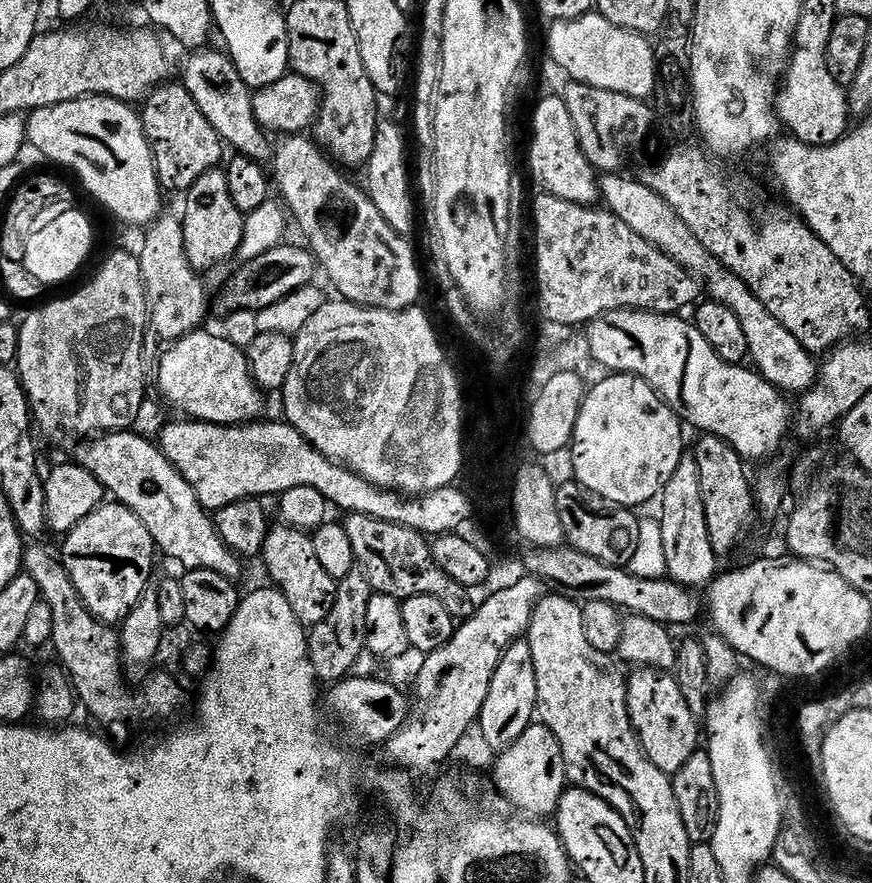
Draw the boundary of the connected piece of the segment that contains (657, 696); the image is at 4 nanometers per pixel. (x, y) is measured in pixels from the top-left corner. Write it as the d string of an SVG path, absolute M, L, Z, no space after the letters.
M652 666L641 667L633 674L632 677L627 677L626 691L628 694L628 719L632 724L632 731L636 740L639 743L641 751L644 752L644 757L655 766L659 772L665 774L679 773L680 769L697 755L696 743L701 743L702 732L696 729L696 720L693 709L689 707L683 692L680 689L679 679L671 671L657 670Z

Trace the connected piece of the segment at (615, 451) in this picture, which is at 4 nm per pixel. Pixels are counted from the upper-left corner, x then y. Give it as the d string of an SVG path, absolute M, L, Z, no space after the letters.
M608 374L605 380L597 382L585 391L580 402L580 413L572 431L572 472L575 483L593 497L609 500L616 508L639 509L639 504L654 501L661 495L671 476L678 469L680 457L686 452L684 440L680 437L681 421L671 407L662 399L656 389L644 380L627 374Z

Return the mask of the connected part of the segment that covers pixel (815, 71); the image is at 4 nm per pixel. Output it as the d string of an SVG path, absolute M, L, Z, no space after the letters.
M822 58L822 66L794 66L789 63L783 78L784 83L778 92L781 98L788 98L788 121L783 127L793 137L804 144L823 146L835 144L849 131L848 93L845 85L830 74L827 59Z

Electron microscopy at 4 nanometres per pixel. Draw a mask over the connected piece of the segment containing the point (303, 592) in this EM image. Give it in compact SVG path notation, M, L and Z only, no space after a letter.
M273 527L264 543L262 560L268 563L268 572L272 575L271 583L284 593L301 624L323 625L336 601L337 581L332 580L326 570L322 570L315 556L313 537L295 528Z

